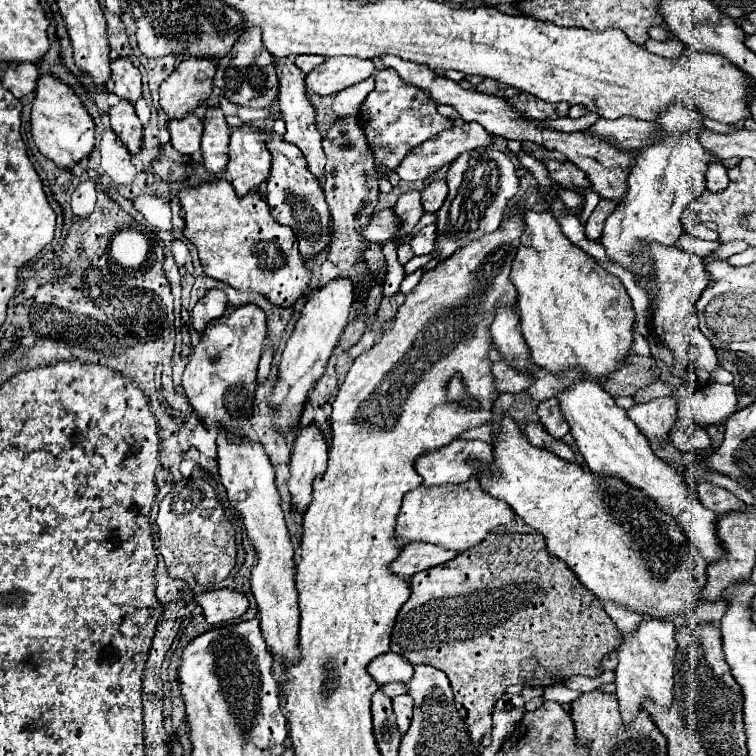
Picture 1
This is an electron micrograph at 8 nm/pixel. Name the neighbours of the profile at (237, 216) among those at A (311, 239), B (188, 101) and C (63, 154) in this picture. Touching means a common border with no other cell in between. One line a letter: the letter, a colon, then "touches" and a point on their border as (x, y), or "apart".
A: touches (288, 228)
B: apart
C: apart

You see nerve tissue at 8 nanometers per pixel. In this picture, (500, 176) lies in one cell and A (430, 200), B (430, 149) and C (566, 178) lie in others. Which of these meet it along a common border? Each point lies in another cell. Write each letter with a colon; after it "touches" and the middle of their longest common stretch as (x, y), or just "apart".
A: touches (445, 196)
B: touches (467, 151)
C: apart

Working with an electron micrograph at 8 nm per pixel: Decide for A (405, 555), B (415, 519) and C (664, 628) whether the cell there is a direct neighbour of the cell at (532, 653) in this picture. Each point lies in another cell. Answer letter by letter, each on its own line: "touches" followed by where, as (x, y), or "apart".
A: touches (433, 566)
B: touches (477, 543)
C: touches (620, 641)

